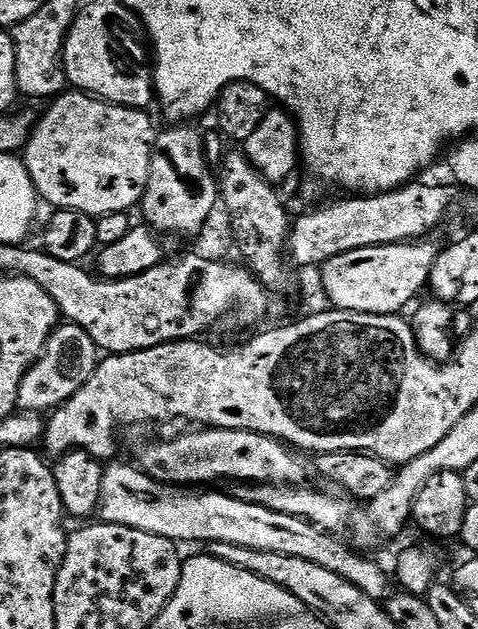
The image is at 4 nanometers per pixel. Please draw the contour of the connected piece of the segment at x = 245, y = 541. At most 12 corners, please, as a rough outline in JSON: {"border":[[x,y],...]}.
{"border":[[107,465],[103,522],[320,564],[385,603],[391,575],[339,535]]}

